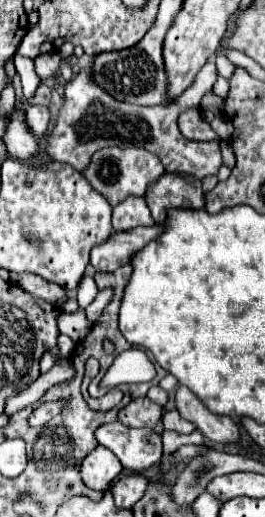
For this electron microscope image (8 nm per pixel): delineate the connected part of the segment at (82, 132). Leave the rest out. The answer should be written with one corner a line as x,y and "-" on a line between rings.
209,61
199,71
195,85
191,85
179,97
179,105
171,105
171,109
147,109
147,107
115,101
111,95
103,93
103,89
99,89
97,85
91,85
91,73
89,73
89,67
85,67
65,87
63,105
53,131
47,135
45,151
53,161
69,163
77,171
81,171
85,169
95,149
109,147
109,145
145,147
147,151
155,153
161,159
161,163
165,165
165,171
169,173
187,173
197,179
203,179
205,175
215,175
217,169
221,167
220,141
189,141
179,133
179,127
175,121
175,113
179,113
179,109
199,105
201,97
205,95
207,89
215,85
215,81
217,81
217,67
213,61

